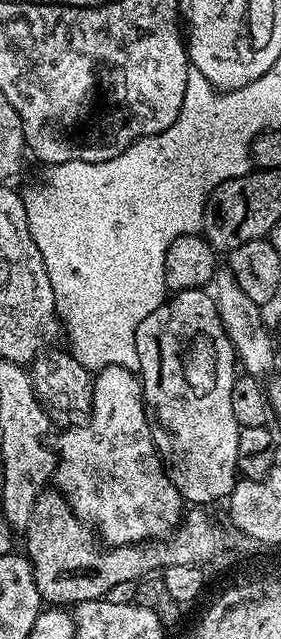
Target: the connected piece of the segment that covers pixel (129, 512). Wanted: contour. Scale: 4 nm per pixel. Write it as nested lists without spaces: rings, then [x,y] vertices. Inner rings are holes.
[[[110,366],[95,373],[91,416],[79,426],[65,427],[61,431],[64,433],[60,441],[54,444],[58,453],[55,487],[68,499],[76,517],[95,529],[99,539],[113,548],[159,541],[179,525],[186,512],[186,501],[168,475],[161,449],[158,444],[156,448],[156,440],[152,437],[151,427],[150,412],[144,403],[144,385],[139,375],[130,368]]]

